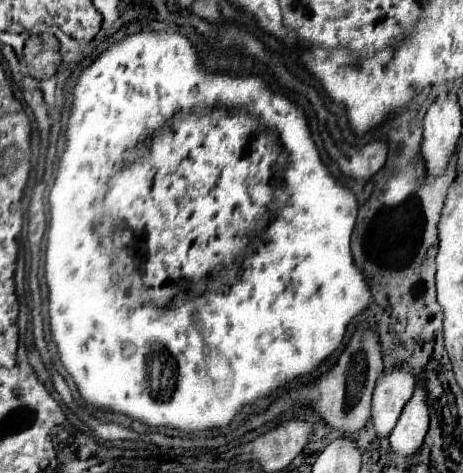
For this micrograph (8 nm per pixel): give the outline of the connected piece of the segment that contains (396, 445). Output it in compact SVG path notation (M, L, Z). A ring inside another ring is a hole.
M417 382L411 402L407 402L407 406L403 408L403 414L399 416L399 422L395 424L395 430L391 430L389 434L391 450L401 456L415 454L423 444L427 426L429 426L427 384Z

